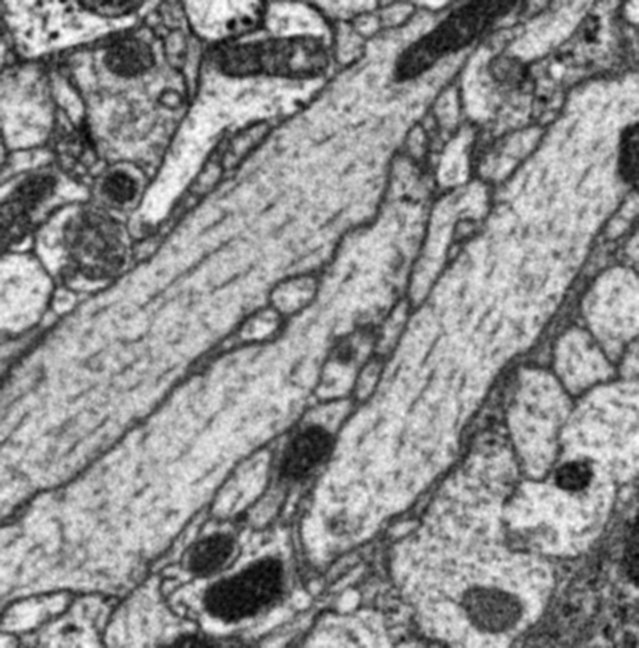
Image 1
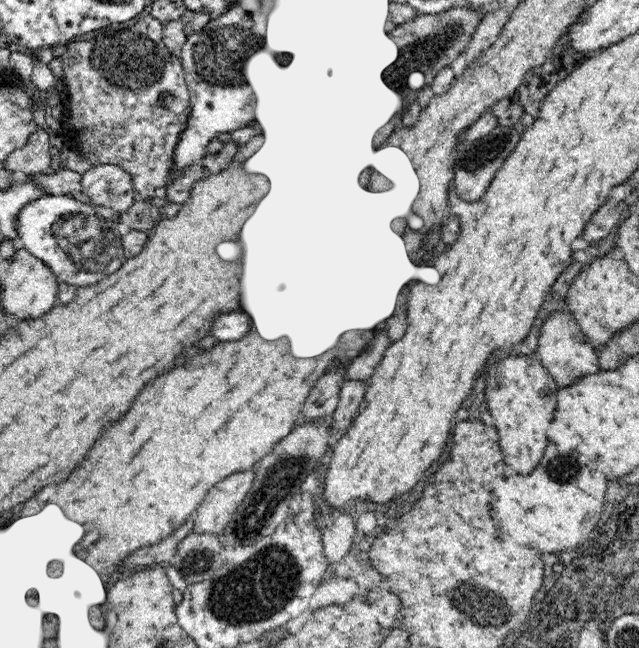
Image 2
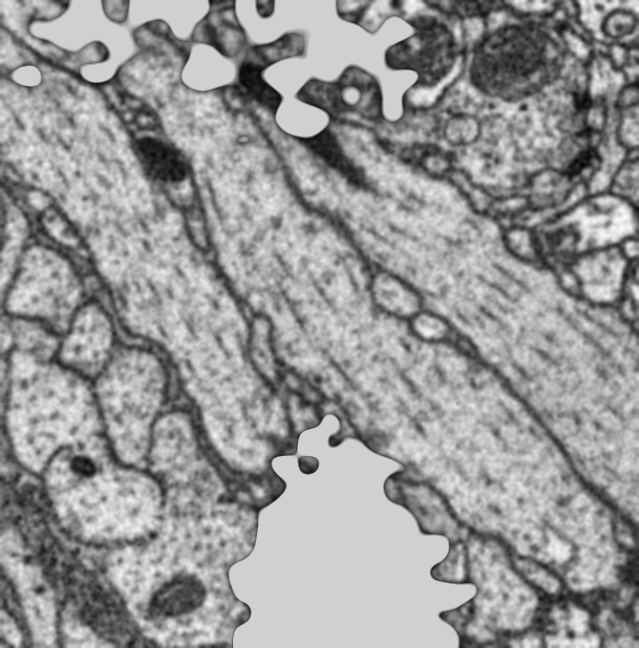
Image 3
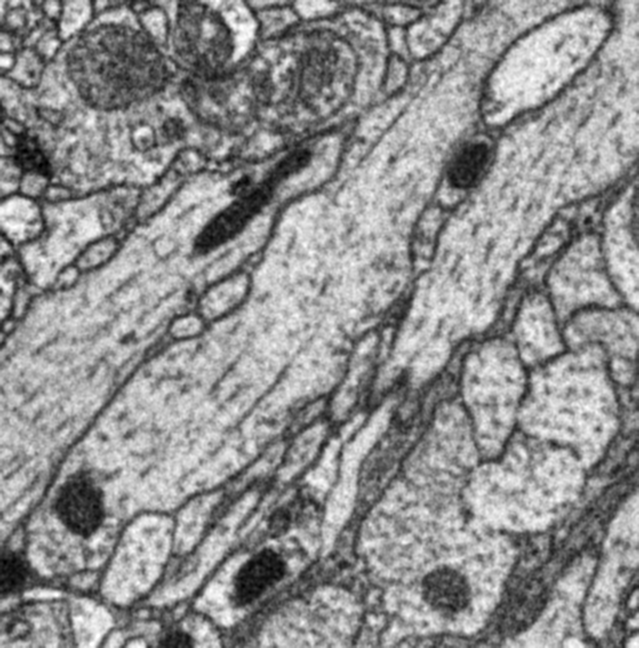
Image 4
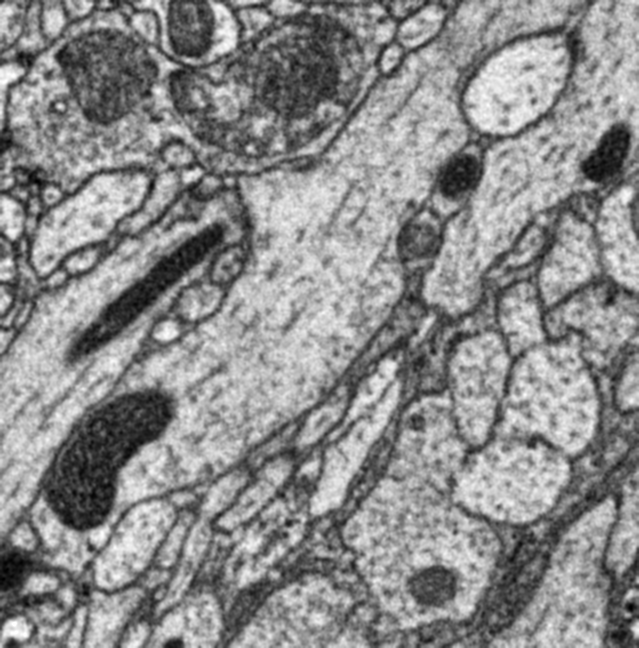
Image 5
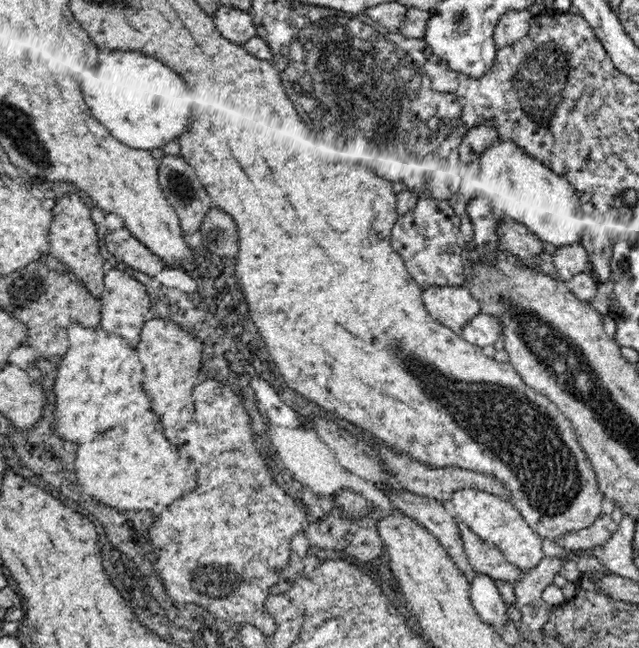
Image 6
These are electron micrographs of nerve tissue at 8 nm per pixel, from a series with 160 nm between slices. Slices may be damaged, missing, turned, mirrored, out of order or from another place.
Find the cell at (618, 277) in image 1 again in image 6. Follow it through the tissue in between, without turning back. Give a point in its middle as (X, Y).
(72, 237)

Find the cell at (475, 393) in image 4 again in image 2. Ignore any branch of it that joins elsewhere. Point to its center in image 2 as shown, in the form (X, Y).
(521, 396)

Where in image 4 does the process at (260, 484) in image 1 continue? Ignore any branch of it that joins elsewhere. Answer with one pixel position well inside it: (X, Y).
(192, 522)

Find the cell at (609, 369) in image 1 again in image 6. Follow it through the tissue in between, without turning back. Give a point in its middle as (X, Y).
(125, 304)

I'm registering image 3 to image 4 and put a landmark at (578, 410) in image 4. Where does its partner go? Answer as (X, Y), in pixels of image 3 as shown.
(60, 410)

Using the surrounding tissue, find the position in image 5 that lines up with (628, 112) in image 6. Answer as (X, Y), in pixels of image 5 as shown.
(16, 110)

